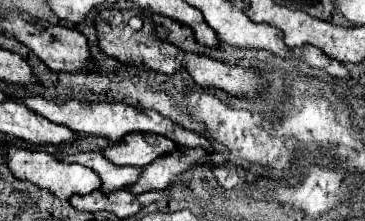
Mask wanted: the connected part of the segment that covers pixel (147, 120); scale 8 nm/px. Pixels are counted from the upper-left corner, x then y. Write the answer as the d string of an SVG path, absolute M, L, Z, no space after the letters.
M32 94L32 96L26 96L20 100L22 104L26 104L32 112L44 116L46 120L54 122L54 124L62 124L62 126L68 126L72 132L76 134L94 134L94 136L104 136L104 138L110 138L114 142L122 140L128 132L154 132L154 134L164 134L168 136L170 140L174 140L176 144L180 146L186 146L186 148L196 148L196 146L202 146L206 148L208 152L212 152L212 146L210 142L196 134L196 132L190 132L178 124L174 124L172 120L168 118L160 118L160 114L156 110L148 110L148 108L136 108L136 106L128 106L128 104L108 104L108 102L100 102L100 104L88 104L88 102L82 102L78 98L68 98L68 100L62 100L62 102L56 102L56 100L46 100L38 94Z

